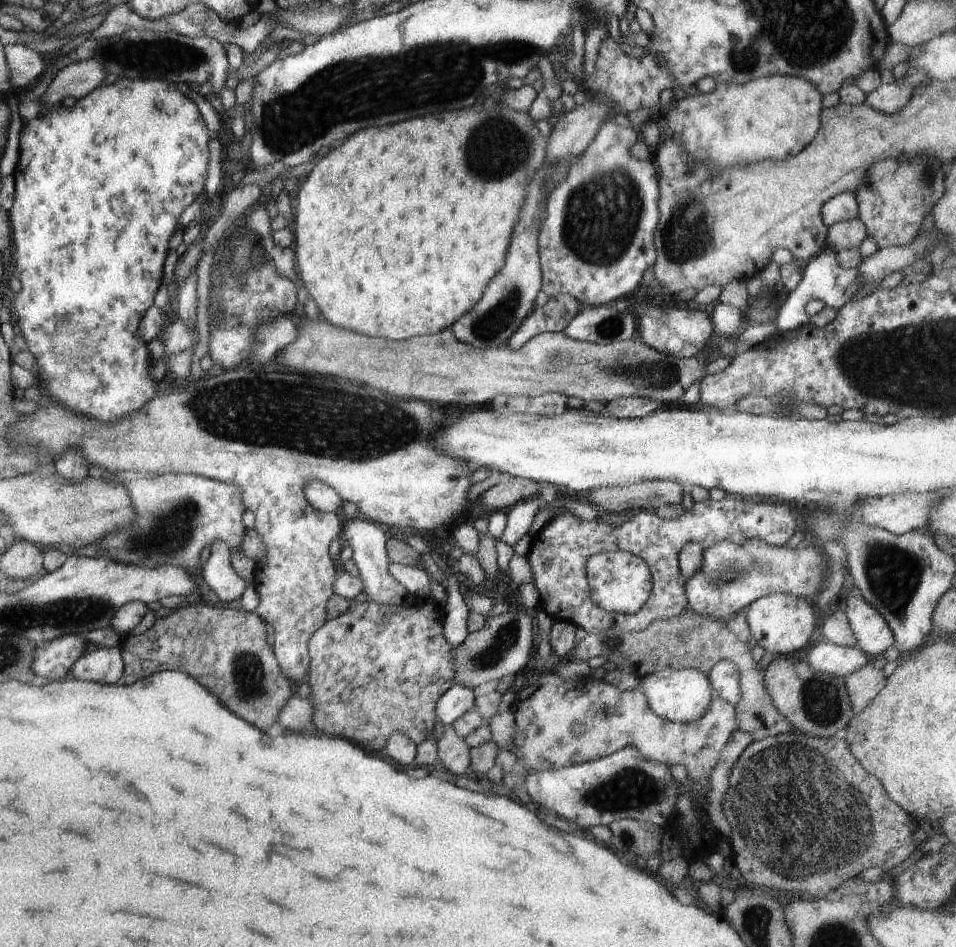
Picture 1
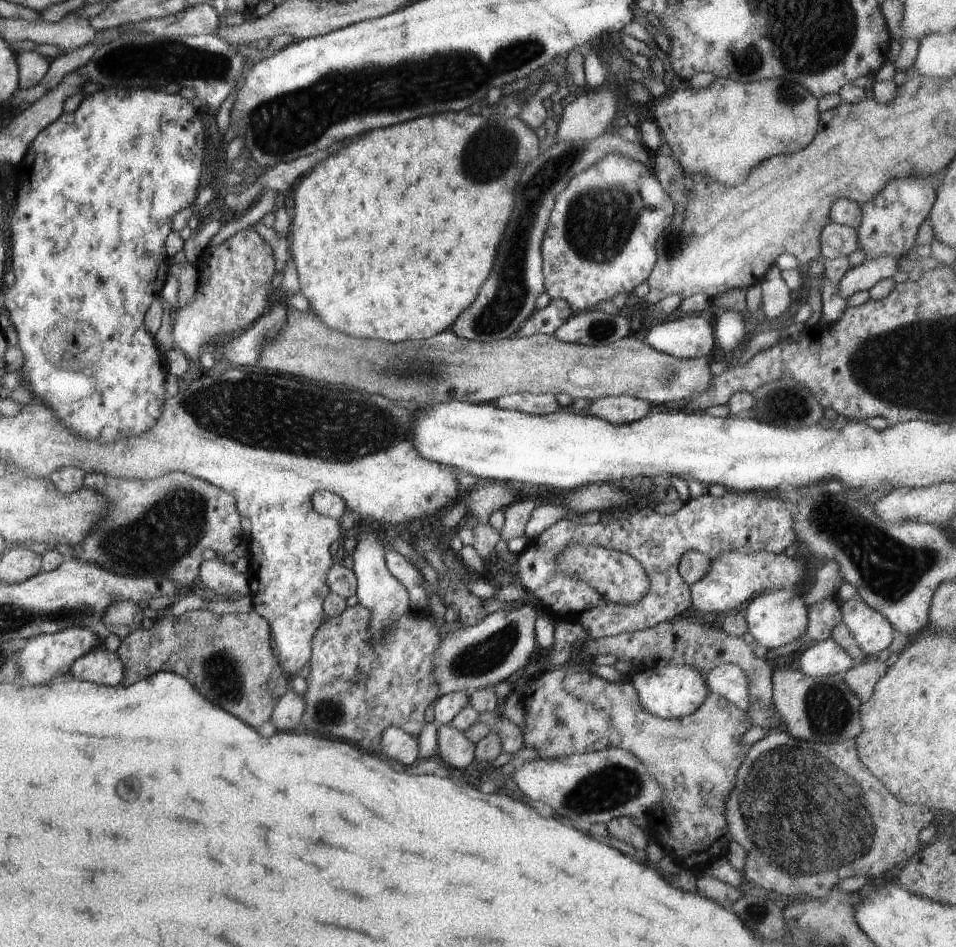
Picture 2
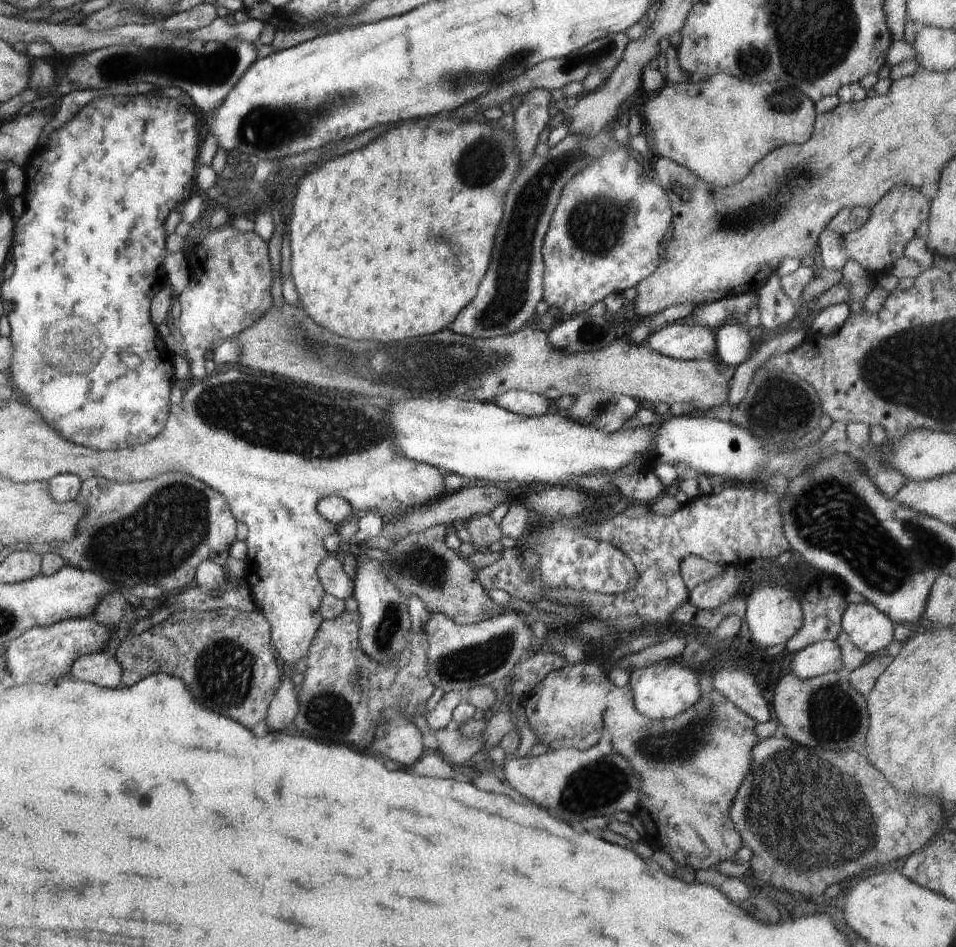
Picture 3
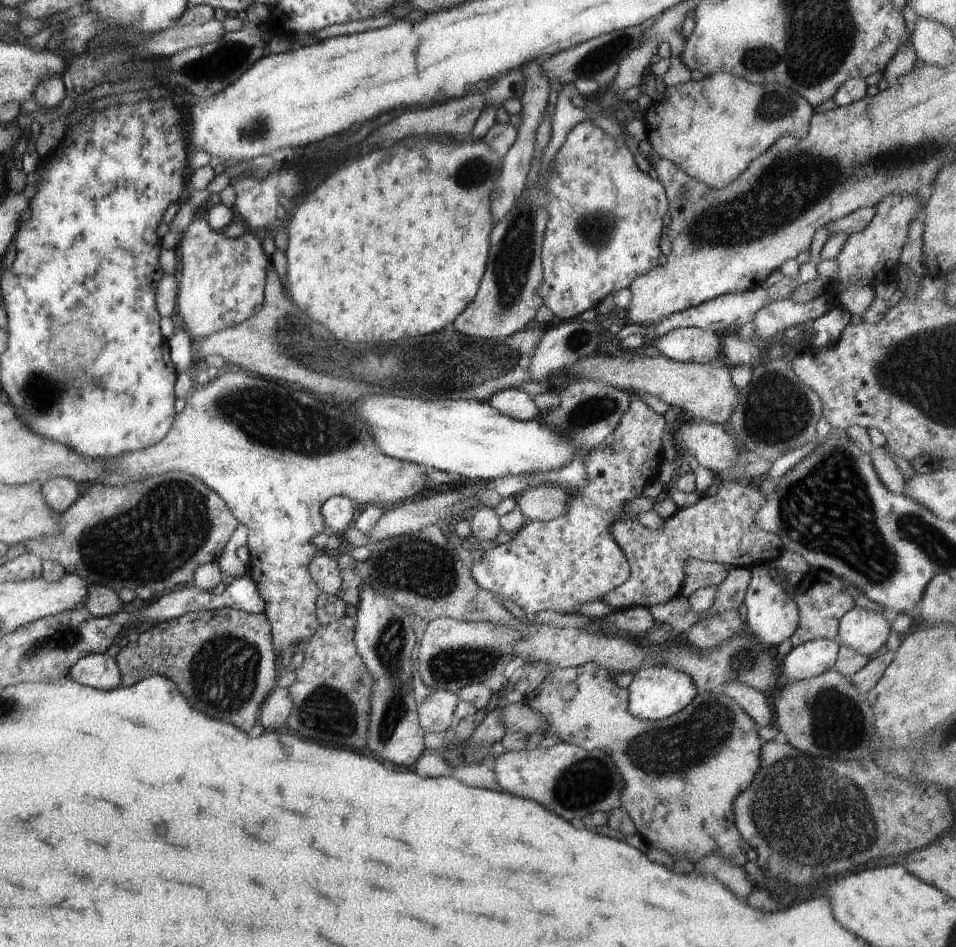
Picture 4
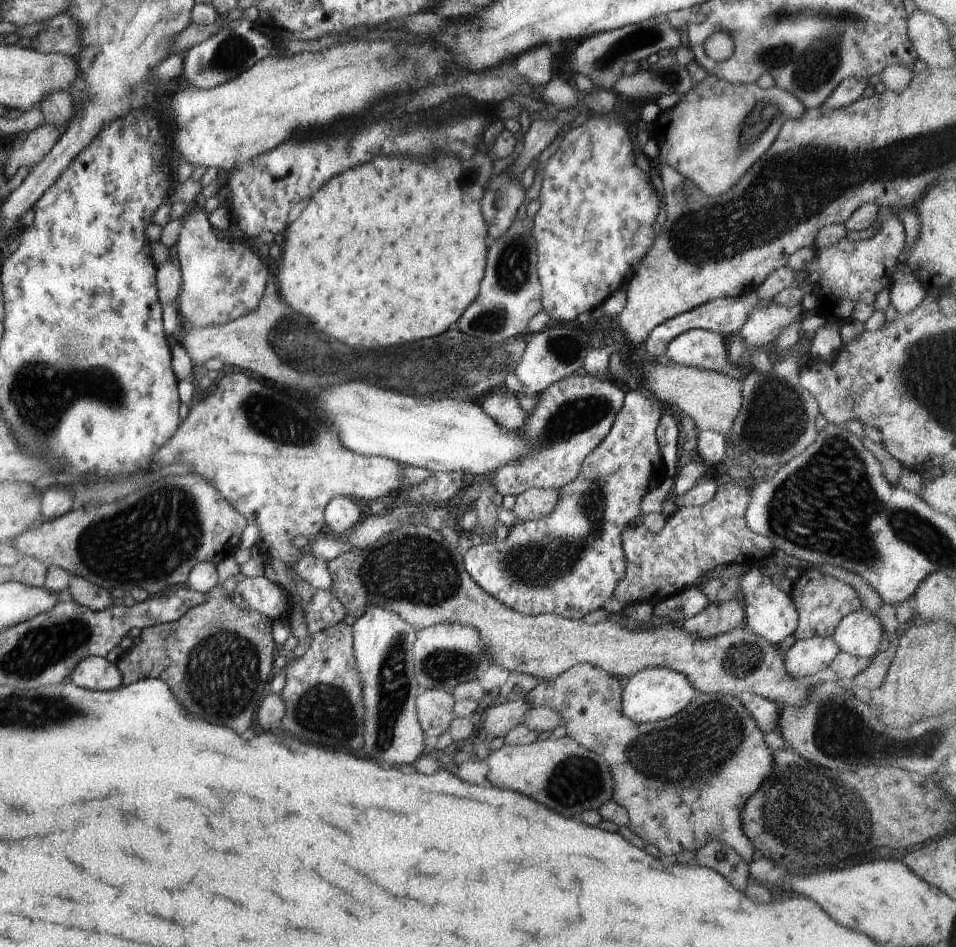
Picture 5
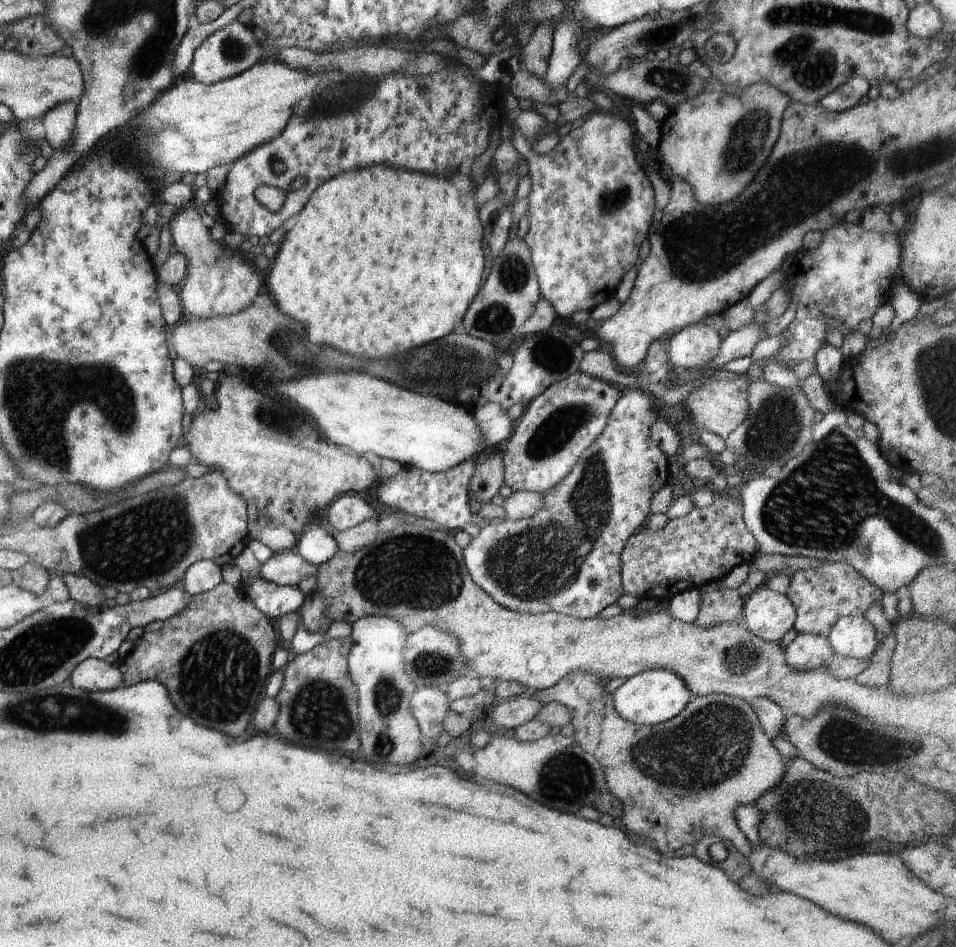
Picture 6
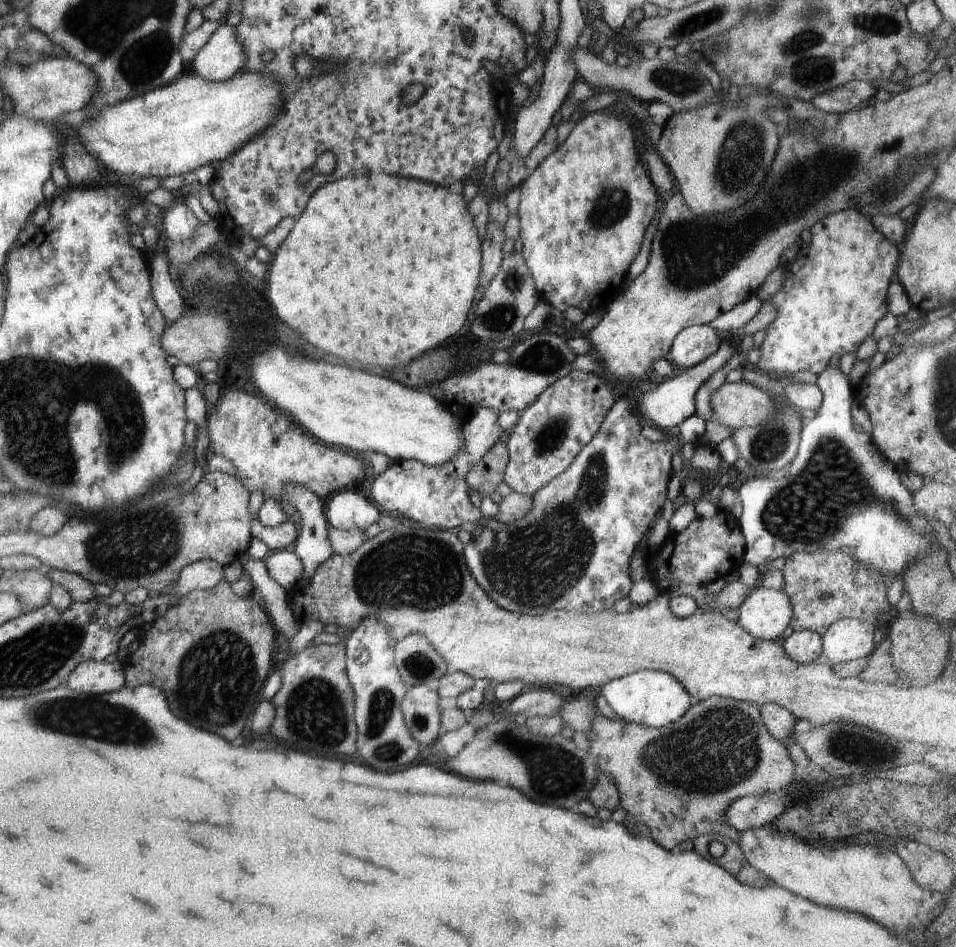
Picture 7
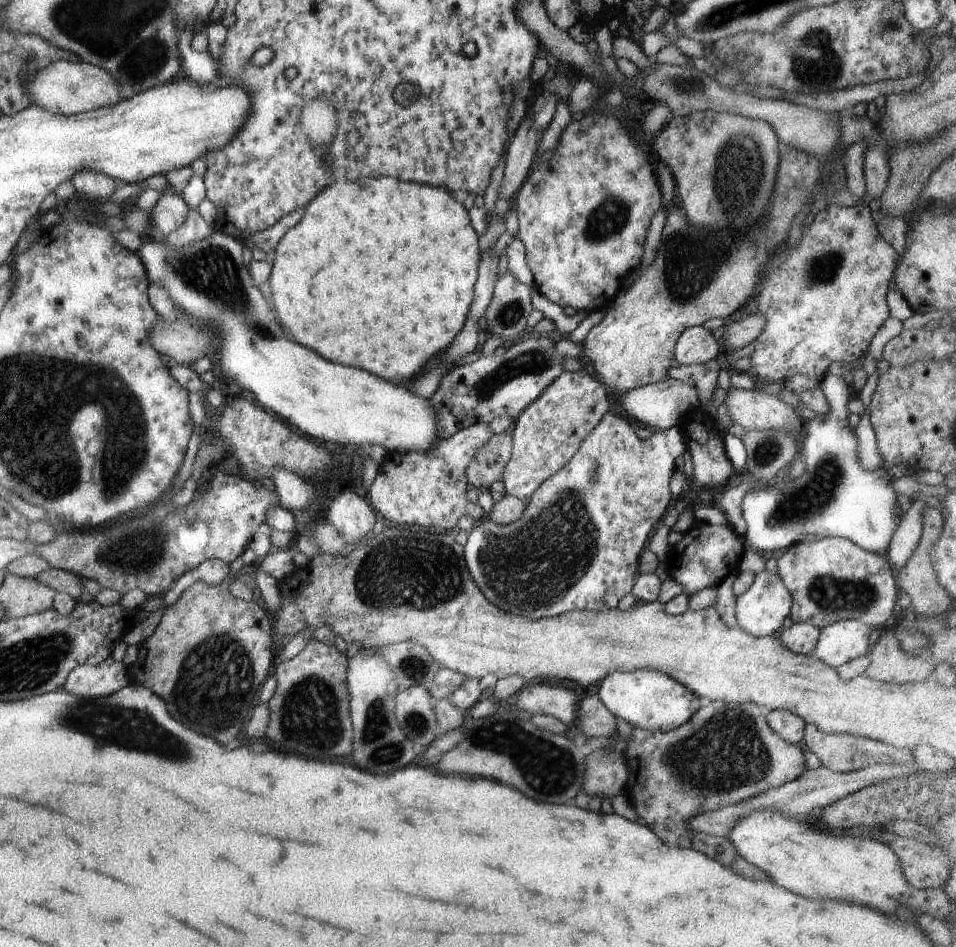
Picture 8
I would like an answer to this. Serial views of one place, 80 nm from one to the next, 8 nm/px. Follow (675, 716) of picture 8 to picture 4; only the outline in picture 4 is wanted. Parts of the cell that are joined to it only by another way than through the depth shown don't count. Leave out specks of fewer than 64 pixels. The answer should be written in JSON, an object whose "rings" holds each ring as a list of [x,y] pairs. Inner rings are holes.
{"rings":[[[648,666],[633,673],[632,683],[628,689],[628,712],[640,720],[660,721],[681,712],[693,703],[699,691],[692,678],[684,672],[678,672],[670,666]]]}

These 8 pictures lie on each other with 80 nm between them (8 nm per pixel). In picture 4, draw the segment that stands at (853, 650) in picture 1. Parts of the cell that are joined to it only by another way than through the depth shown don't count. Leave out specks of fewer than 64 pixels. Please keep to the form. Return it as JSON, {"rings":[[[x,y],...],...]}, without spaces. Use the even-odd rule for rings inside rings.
{"rings":[[[816,638],[794,646],[783,660],[784,676],[798,682],[833,670],[839,650],[840,644],[835,639]]]}

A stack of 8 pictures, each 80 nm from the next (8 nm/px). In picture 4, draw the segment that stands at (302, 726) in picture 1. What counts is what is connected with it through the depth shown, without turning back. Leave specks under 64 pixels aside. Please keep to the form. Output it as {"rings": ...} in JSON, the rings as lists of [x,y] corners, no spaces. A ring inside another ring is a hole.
{"rings":[[[277,686],[263,702],[259,721],[266,730],[284,731],[293,706],[288,690]]]}

